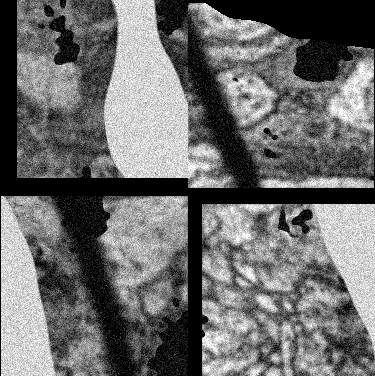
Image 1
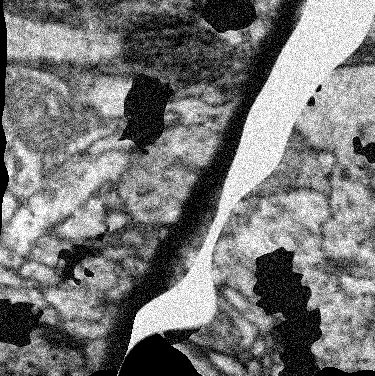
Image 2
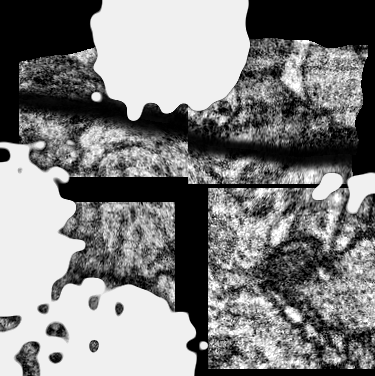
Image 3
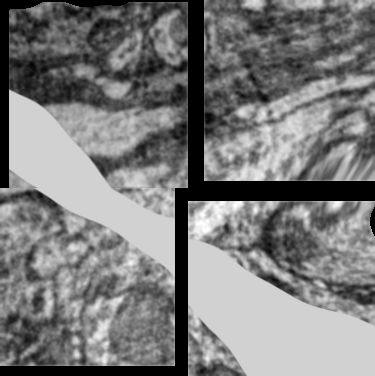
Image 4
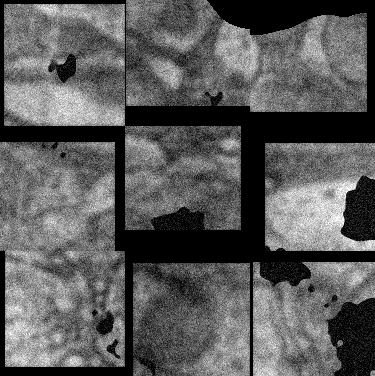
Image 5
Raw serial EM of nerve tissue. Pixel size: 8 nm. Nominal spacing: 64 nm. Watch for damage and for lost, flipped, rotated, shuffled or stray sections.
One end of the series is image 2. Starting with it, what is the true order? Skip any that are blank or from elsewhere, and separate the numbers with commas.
2, 1, 5, 3, 4

